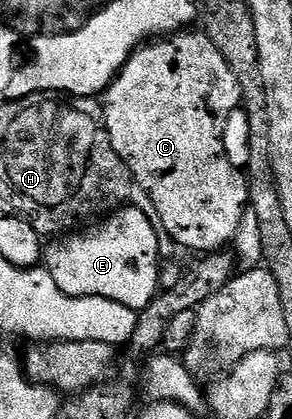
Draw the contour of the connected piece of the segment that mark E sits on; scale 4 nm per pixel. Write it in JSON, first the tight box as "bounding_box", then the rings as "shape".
{"bounding_box":[44,204,160,312],"shape":[[[126,204],[97,224],[51,241],[54,243],[51,246],[49,243],[44,250],[44,268],[56,280],[56,288],[70,298],[107,298],[140,312],[160,293],[159,237],[156,223],[148,220],[144,212]]]}

